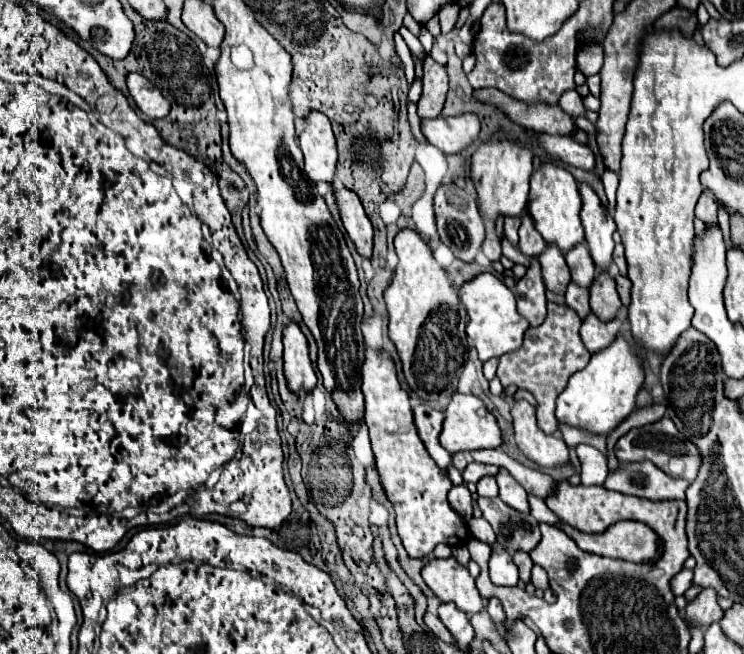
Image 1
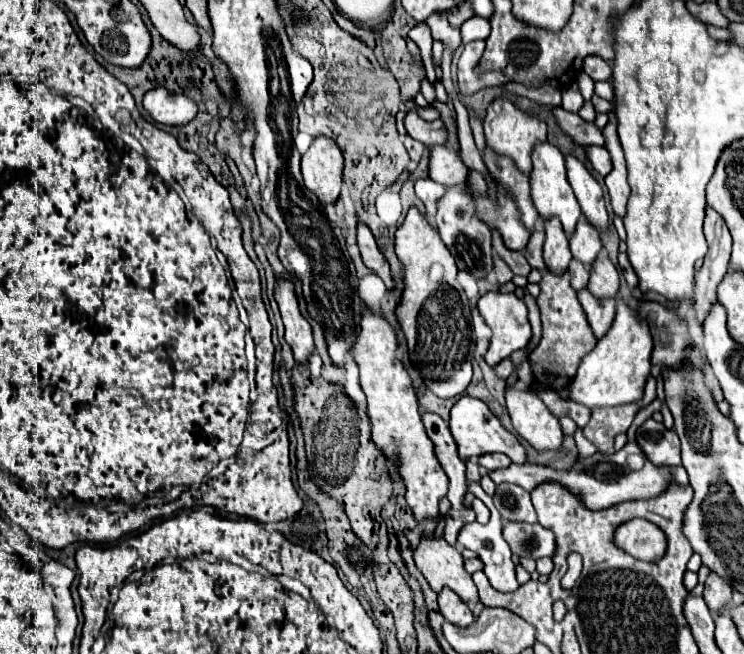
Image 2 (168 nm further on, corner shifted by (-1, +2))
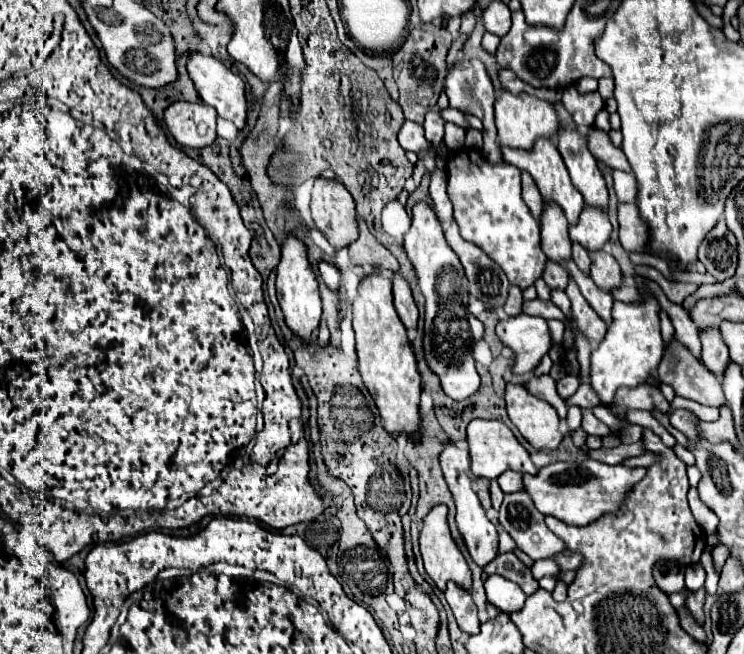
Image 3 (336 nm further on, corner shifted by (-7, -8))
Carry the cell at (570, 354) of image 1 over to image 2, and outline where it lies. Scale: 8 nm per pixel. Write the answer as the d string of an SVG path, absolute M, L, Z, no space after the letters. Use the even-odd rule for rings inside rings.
M545 272L539 286L541 286L541 294L537 296L537 306L541 310L543 338L537 350L531 354L531 370L539 384L545 384L557 390L567 386L573 380L581 358L595 348L597 338L593 336L589 322L585 320L585 312L577 300L577 292L573 292L569 284L569 272L561 276Z

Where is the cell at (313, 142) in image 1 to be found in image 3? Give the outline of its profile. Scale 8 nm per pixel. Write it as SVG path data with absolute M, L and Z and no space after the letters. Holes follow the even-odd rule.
M323 176L315 178L311 190L311 212L317 230L325 234L335 250L357 238L355 202L339 180L327 180Z

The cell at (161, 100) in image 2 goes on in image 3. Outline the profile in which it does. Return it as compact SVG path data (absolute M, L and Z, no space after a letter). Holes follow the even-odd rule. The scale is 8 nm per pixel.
M185 100L173 102L165 108L163 120L173 138L185 148L205 148L217 138L217 112L207 104L193 104Z

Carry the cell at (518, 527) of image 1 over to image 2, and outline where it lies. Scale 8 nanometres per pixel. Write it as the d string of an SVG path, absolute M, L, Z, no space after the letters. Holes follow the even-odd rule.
M503 522L503 538L511 546L511 552L519 556L543 558L555 552L555 536L541 524Z

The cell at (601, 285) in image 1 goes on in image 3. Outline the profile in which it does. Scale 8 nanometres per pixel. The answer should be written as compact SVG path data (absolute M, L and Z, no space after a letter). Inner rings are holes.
M603 250L591 254L591 278L605 292L619 288L621 286L621 270L619 270L617 260Z

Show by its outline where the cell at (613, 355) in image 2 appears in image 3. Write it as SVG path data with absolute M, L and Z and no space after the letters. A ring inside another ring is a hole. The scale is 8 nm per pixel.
M643 296L639 304L615 302L613 324L603 342L591 352L589 384L601 402L611 404L619 388L637 388L647 384L663 354L663 338L659 330L659 304L651 296Z

